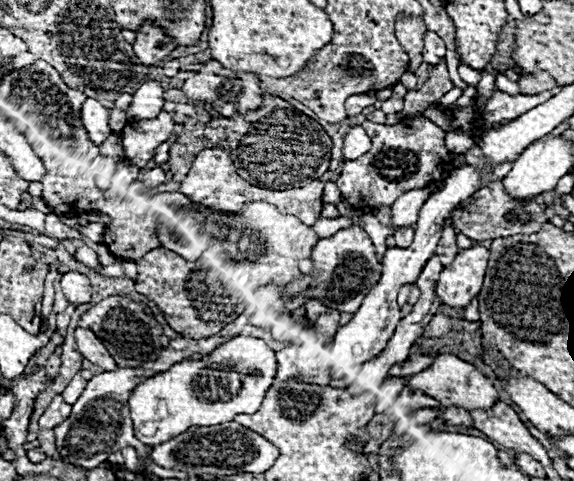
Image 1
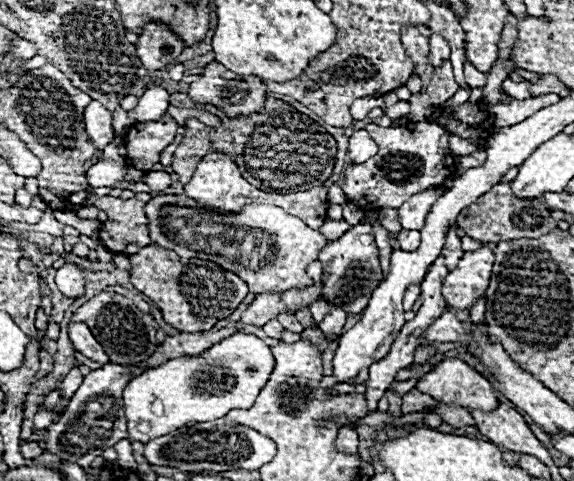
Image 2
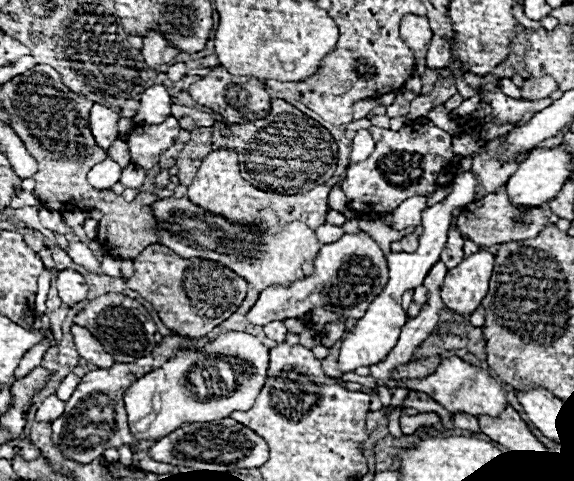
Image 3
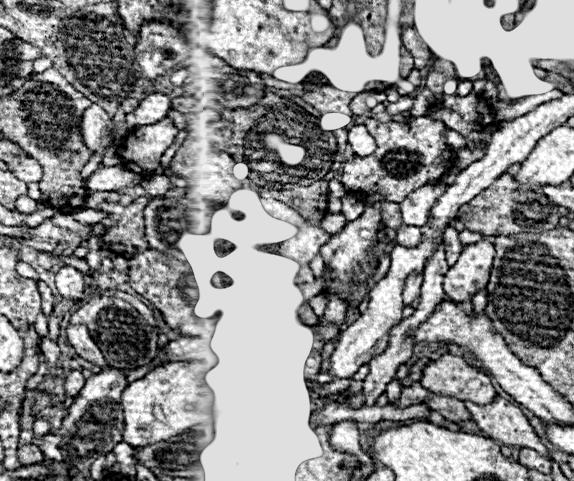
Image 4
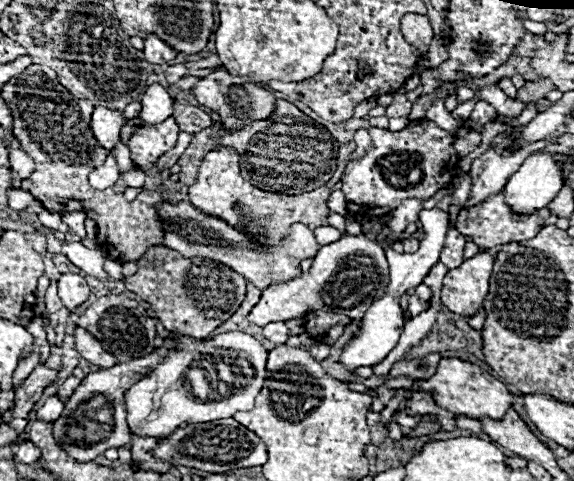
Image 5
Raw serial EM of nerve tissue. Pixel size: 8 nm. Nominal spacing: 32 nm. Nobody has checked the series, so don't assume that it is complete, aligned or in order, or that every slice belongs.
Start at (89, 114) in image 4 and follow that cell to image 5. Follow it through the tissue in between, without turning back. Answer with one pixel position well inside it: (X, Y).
(106, 124)

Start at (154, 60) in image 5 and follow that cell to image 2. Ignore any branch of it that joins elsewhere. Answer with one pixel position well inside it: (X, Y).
(158, 46)

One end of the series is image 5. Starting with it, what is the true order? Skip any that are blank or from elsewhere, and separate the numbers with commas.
5, 3, 1, 2, 4

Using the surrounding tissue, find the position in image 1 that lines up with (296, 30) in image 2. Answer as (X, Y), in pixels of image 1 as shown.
(291, 26)

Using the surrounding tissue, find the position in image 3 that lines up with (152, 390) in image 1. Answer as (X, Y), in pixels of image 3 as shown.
(147, 386)

